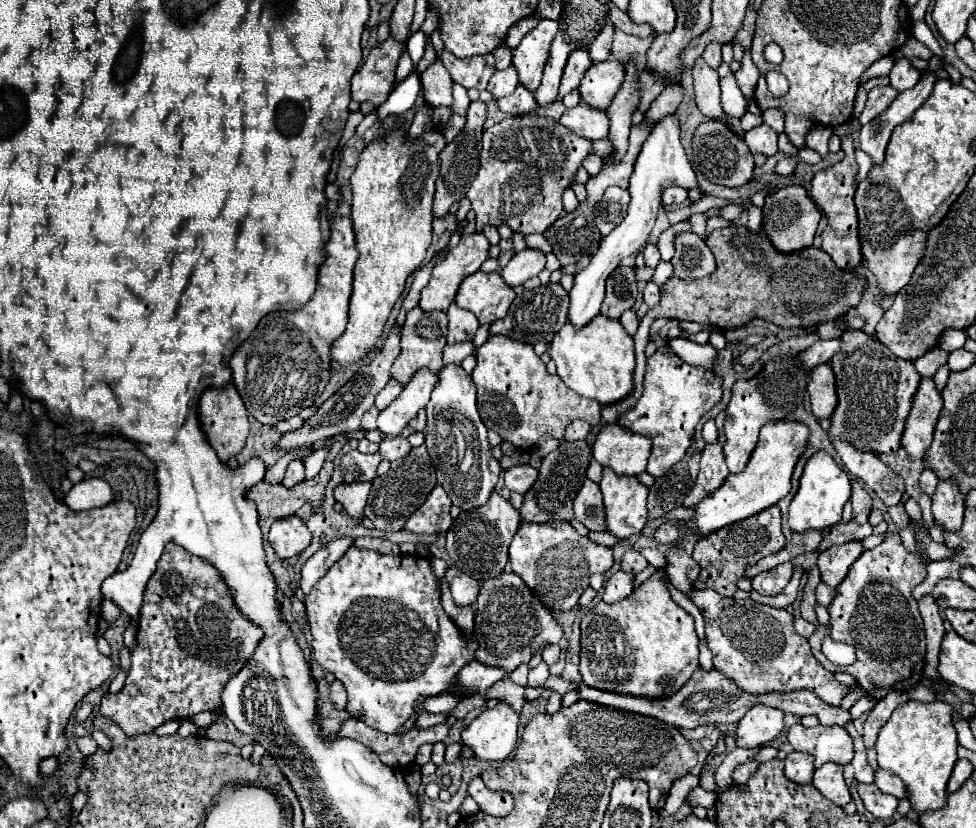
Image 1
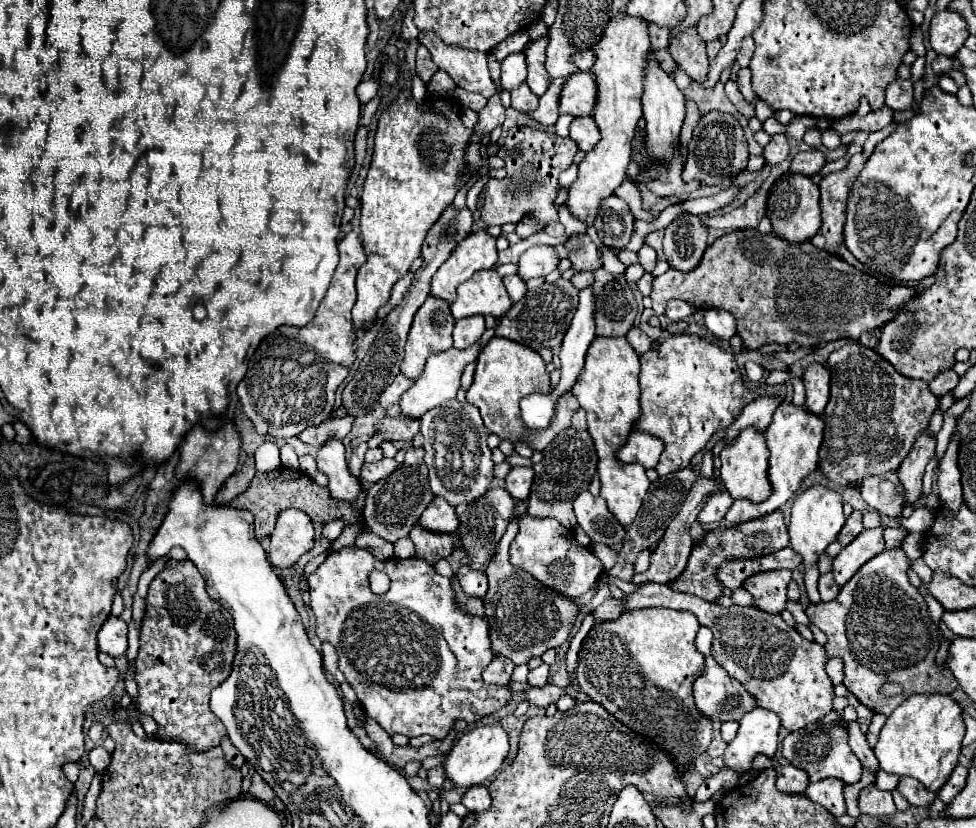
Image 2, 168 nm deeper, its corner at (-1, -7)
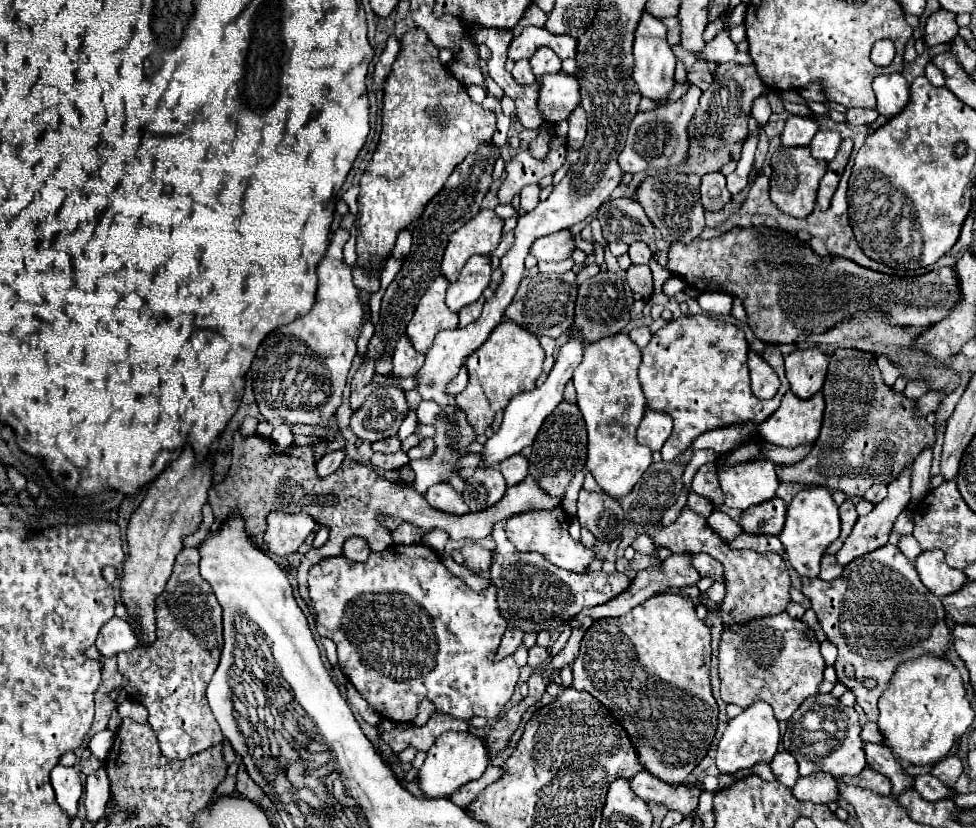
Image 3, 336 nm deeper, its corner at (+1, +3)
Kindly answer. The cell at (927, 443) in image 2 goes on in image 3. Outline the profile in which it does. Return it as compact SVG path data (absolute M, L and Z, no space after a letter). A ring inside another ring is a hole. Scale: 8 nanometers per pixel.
M912 467L906 469L906 473L902 473L896 481L892 481L892 483L888 485L888 495L886 495L886 499L884 499L882 503L874 505L874 509L872 509L870 515L858 517L858 521L856 521L856 525L854 525L850 537L844 541L844 547L836 553L836 559L838 559L840 565L848 565L848 563L854 561L856 557L860 557L860 555L864 555L864 553L870 553L870 551L874 551L874 549L878 549L878 547L882 547L882 545L888 543L888 537L890 537L890 531L892 531L892 525L894 525L896 517L904 511L904 507L906 507L908 501L910 501L910 475L912 475Z

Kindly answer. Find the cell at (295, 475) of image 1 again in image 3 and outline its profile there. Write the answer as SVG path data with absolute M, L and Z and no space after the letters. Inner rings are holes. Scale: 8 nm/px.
M280 423L280 425L274 427L274 431L272 431L272 441L274 441L276 445L280 445L282 449L286 449L288 445L292 445L294 435L292 435L288 423Z

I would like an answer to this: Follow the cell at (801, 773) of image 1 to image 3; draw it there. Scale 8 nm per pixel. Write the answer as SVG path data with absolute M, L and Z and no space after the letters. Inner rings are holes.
M788 751L776 753L774 759L772 759L772 763L770 763L770 767L772 767L774 777L782 785L786 785L786 787L792 787L796 783L796 779L800 777L798 775L798 763L796 763L796 759Z

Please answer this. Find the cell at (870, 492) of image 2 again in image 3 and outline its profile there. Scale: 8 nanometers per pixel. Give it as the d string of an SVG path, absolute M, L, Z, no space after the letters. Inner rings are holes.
M872 485L868 491L866 491L866 495L864 495L864 499L866 501L870 501L870 503L880 503L882 499L886 497L886 485Z

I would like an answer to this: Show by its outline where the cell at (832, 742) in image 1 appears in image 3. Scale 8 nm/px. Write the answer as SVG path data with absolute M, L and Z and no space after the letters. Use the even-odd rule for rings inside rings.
M816 693L808 697L792 715L786 725L786 733L782 737L782 745L788 753L792 753L800 765L800 775L812 775L818 771L830 773L836 779L844 775L858 775L866 767L864 743L860 739L860 723L854 707L846 707L832 693ZM808 711L816 713L816 721L806 723L804 715Z

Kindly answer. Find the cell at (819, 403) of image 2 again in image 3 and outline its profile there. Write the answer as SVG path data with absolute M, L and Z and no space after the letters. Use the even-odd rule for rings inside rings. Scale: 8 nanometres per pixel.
M818 347L812 349L796 349L784 355L786 377L790 381L790 389L800 399L810 399L824 385L828 355Z

